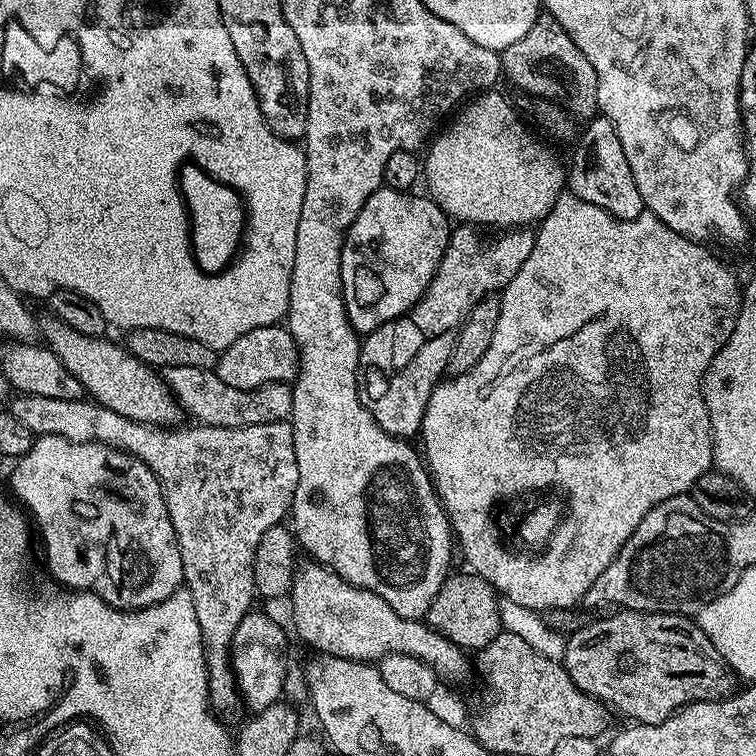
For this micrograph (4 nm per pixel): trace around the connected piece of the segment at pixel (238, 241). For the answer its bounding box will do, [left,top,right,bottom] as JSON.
[178,166,246,272]

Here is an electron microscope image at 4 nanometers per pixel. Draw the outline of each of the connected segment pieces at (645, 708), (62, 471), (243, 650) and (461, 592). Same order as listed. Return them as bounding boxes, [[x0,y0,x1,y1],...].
[[562,612,734,724],[12,436,184,612],[230,610,288,713],[426,570,502,650]]

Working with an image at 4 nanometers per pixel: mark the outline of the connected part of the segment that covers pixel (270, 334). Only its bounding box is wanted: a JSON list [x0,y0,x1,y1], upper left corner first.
[214,324,300,390]

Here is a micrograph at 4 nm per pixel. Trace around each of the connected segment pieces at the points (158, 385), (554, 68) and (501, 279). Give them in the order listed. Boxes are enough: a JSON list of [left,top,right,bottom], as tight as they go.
[[38,315,182,426],[502,14,598,122],[436,223,535,302]]

